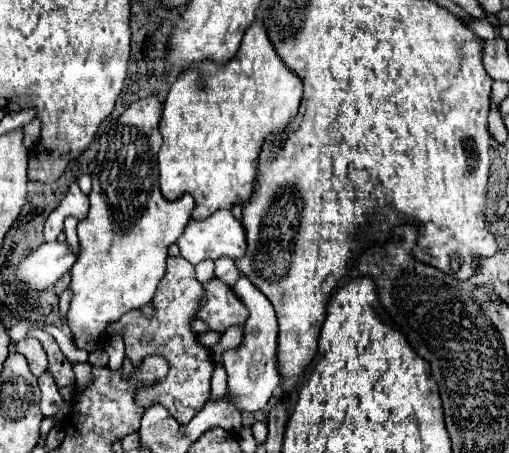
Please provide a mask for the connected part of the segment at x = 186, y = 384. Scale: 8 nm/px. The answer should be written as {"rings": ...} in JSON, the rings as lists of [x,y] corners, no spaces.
{"rings":[[[168,258],[166,276],[160,280],[156,296],[152,300],[154,314],[146,318],[142,310],[132,310],[126,312],[120,320],[110,322],[106,328],[108,336],[122,332],[126,356],[136,368],[140,368],[142,360],[152,354],[162,356],[168,362],[166,378],[150,386],[138,386],[135,401],[140,406],[150,406],[154,400],[158,400],[180,424],[190,422],[210,398],[210,378],[214,370],[214,360],[210,356],[210,350],[198,342],[198,334],[192,332],[192,322],[196,320],[204,296],[206,290],[196,280],[194,266],[184,258]]]}

